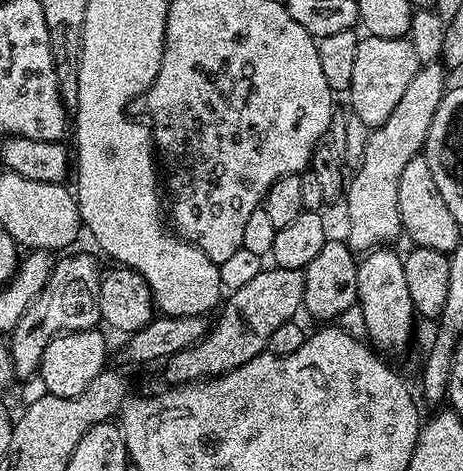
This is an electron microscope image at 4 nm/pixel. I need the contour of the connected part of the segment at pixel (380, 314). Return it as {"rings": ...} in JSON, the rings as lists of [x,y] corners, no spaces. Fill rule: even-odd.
{"rings":[[[377,249],[367,252],[367,254],[357,262],[356,268],[358,269],[358,293],[356,294],[356,302],[359,306],[360,312],[362,313],[362,317],[364,318],[364,335],[366,336],[367,342],[380,353],[389,351],[390,354],[396,355],[399,351],[406,350],[408,342],[412,339],[412,326],[414,326],[415,323],[418,323],[418,316],[414,309],[414,305],[410,301],[410,289],[406,285],[406,269],[404,268],[403,258],[401,258],[399,254],[396,256],[395,253],[392,252],[392,249]]]}

